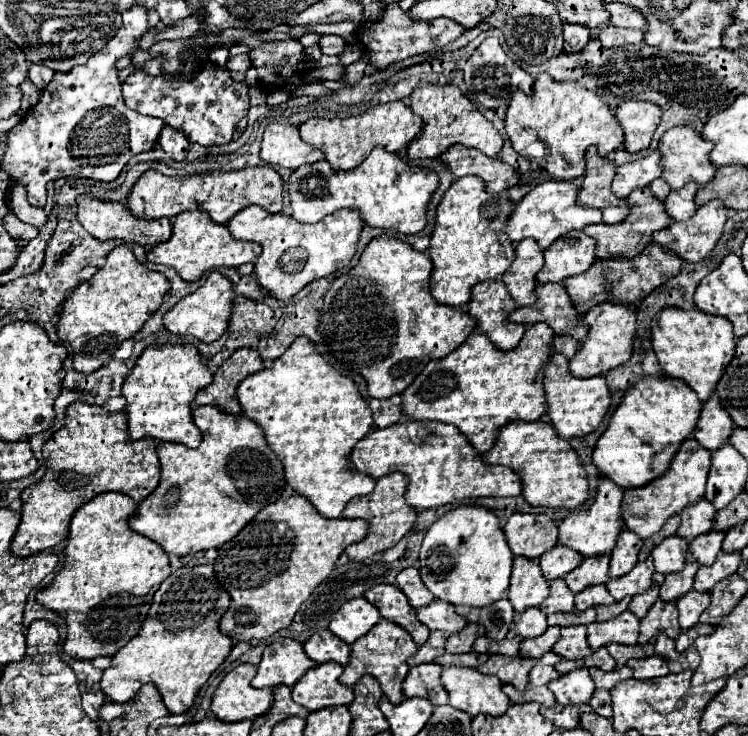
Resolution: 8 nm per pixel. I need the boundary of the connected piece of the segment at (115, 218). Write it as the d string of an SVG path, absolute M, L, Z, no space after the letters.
M78 196L78 222L86 228L88 234L92 234L98 240L124 240L124 242L136 242L144 248L152 248L158 242L164 242L170 238L170 220L142 220L128 212L126 204L112 204L112 202L100 202L92 196Z

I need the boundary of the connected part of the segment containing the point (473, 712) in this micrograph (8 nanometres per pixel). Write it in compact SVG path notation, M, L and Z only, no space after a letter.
M448 666L442 672L442 684L450 694L448 704L472 718L478 714L502 716L510 708L510 700L502 692L502 682L474 668Z

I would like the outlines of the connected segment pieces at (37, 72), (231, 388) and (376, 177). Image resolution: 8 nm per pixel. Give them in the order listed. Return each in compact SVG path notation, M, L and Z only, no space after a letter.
M30 64L30 74L28 74L28 78L30 78L38 88L44 88L44 86L52 80L52 74L54 74L54 70L50 70L50 68L44 66L44 64Z
M240 348L236 350L214 374L214 380L210 386L202 388L194 402L192 408L210 404L216 406L228 414L240 414L240 404L236 400L236 386L250 374L262 370L262 358L256 350L250 348Z
M376 148L370 152L370 156L356 168L344 172L344 170L332 170L326 160L318 160L314 164L302 164L290 174L288 180L288 198L292 206L292 218L302 222L302 224L312 224L320 222L324 216L334 214L336 210L350 208L360 212L362 220L366 226L372 228L382 228L382 230L392 230L400 234L416 234L426 226L426 206L432 196L432 192L438 186L438 176L434 170L424 168L424 166L410 166L404 162L400 156L386 152L384 148Z

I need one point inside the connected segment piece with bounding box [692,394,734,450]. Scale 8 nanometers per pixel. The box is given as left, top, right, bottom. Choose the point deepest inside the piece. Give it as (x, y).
(713, 429)

